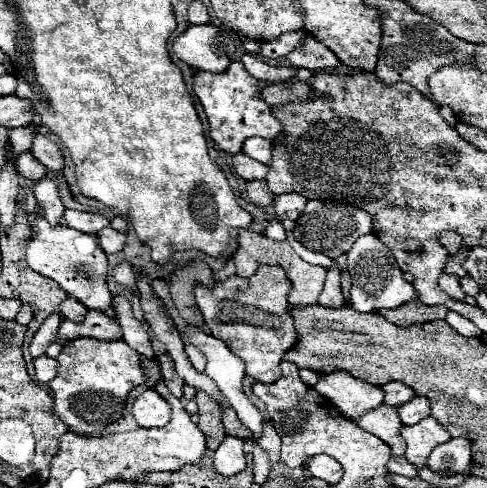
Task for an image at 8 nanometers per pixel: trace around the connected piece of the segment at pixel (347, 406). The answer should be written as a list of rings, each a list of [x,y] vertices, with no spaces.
[[[345,370],[321,374],[315,390],[331,400],[337,410],[353,422],[359,420],[365,412],[383,404],[383,390],[379,386],[361,382],[355,376],[349,376]]]

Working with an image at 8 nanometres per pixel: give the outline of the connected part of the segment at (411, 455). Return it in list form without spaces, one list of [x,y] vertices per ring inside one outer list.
[[[425,418],[415,426],[403,426],[401,434],[407,440],[407,458],[415,464],[415,466],[425,466],[429,454],[433,452],[435,446],[447,442],[451,436],[449,432],[433,418]]]

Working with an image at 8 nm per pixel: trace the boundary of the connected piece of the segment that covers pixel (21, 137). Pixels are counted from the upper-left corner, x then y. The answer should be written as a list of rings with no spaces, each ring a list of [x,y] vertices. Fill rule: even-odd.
[[[31,126],[9,130],[9,144],[11,144],[11,152],[13,152],[15,156],[21,156],[23,152],[27,152],[27,150],[31,148],[33,136],[35,136],[35,130],[33,130]]]

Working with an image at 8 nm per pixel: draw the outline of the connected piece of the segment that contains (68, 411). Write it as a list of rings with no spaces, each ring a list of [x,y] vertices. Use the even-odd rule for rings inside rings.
[[[77,338],[63,346],[57,356],[59,372],[49,382],[55,400],[55,416],[63,420],[75,434],[97,436],[105,426],[115,422],[125,406],[129,390],[145,380],[139,354],[123,340],[99,342],[93,338]]]

